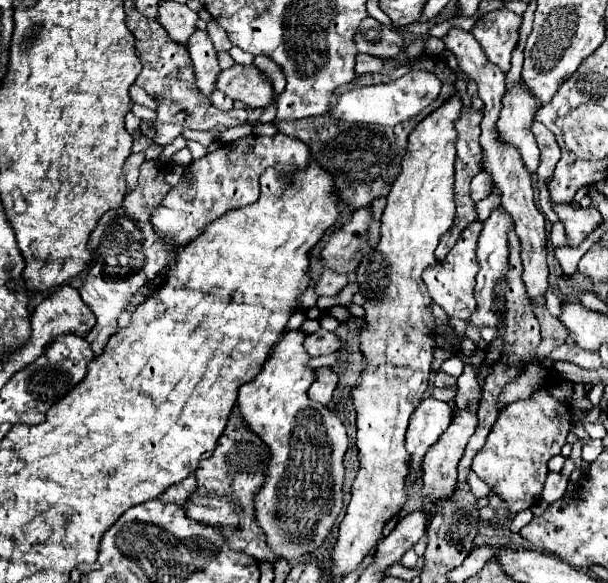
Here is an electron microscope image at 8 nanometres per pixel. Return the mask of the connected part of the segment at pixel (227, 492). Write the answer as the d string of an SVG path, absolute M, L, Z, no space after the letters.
M235 407L231 413L231 419L227 423L227 429L219 437L219 443L209 459L203 459L195 471L197 475L197 489L195 493L185 501L187 517L211 525L221 525L227 543L231 543L231 549L243 551L257 561L269 561L275 563L279 555L273 553L273 549L267 543L265 533L257 525L253 501L255 495L261 491L263 481L267 477L269 467L269 451L267 445L261 441L257 433L253 433L247 423L243 421L239 409Z

